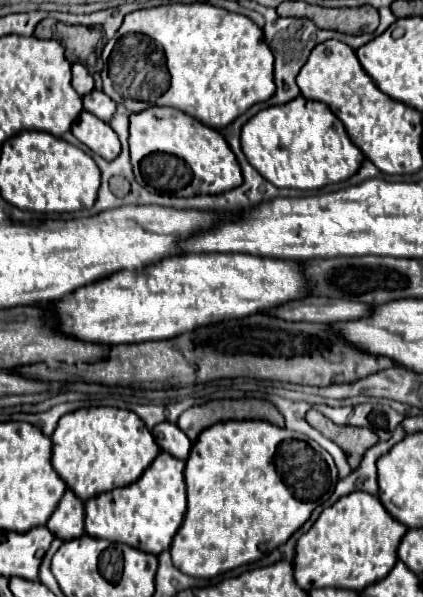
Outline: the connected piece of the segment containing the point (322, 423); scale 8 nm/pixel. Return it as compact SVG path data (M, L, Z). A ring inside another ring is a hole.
M309 410L307 412L307 422L317 428L325 438L333 440L337 446L343 448L343 452L347 454L347 462L351 466L351 470L355 470L361 464L363 454L377 444L377 434L373 430L367 428L357 428L357 426L337 426L333 424L329 418L325 418L321 412L317 410Z

